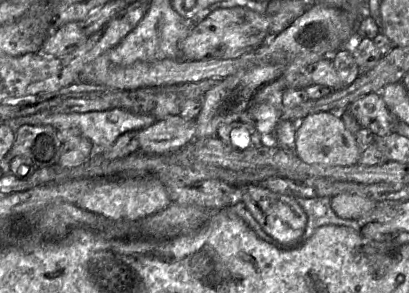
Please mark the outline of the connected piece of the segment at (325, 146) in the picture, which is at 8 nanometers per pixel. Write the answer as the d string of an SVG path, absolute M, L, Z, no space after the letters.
M318 112L296 124L295 155L304 163L325 167L352 166L359 162L362 151L356 136L345 126L338 112Z

